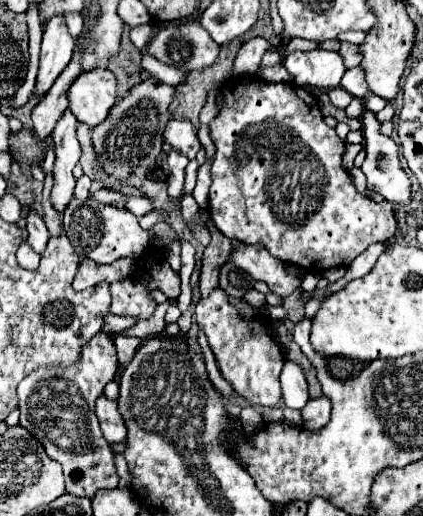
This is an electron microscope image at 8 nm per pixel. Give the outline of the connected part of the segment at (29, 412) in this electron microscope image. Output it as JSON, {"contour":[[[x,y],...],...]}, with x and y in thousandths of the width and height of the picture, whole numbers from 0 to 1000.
{"contour":[[[239,641],[191,672],[191,684],[173,707],[92,711],[40,746],[40,773],[45,773],[45,800],[50,800],[45,824],[59,828],[106,866],[111,882],[149,905],[158,955],[168,955],[177,963],[220,963],[225,952],[258,948],[262,940],[281,936],[281,921],[277,921],[272,893],[267,893],[272,882],[267,882],[258,859],[248,855],[248,847],[234,831],[229,804],[225,804],[225,777],[243,762],[248,746],[272,734],[277,719],[281,719],[281,700],[272,692],[267,657],[262,657],[262,649]]]}

